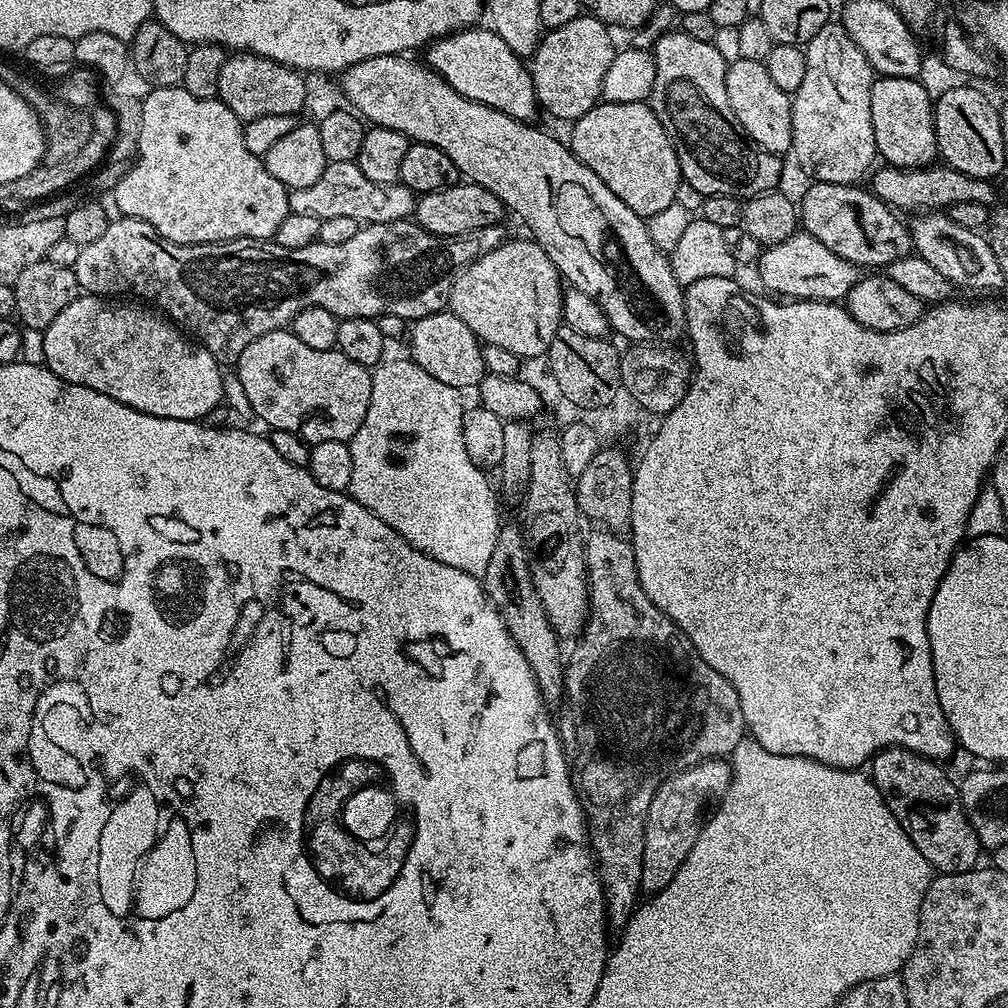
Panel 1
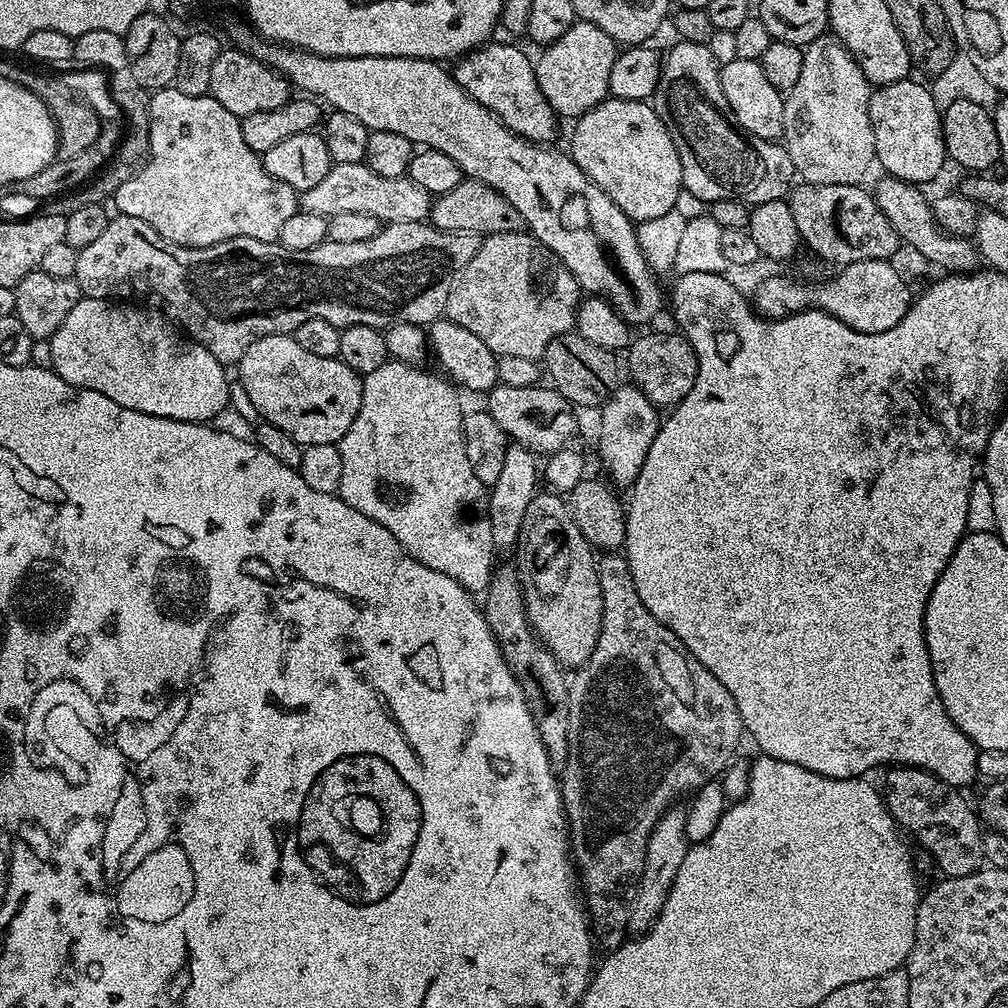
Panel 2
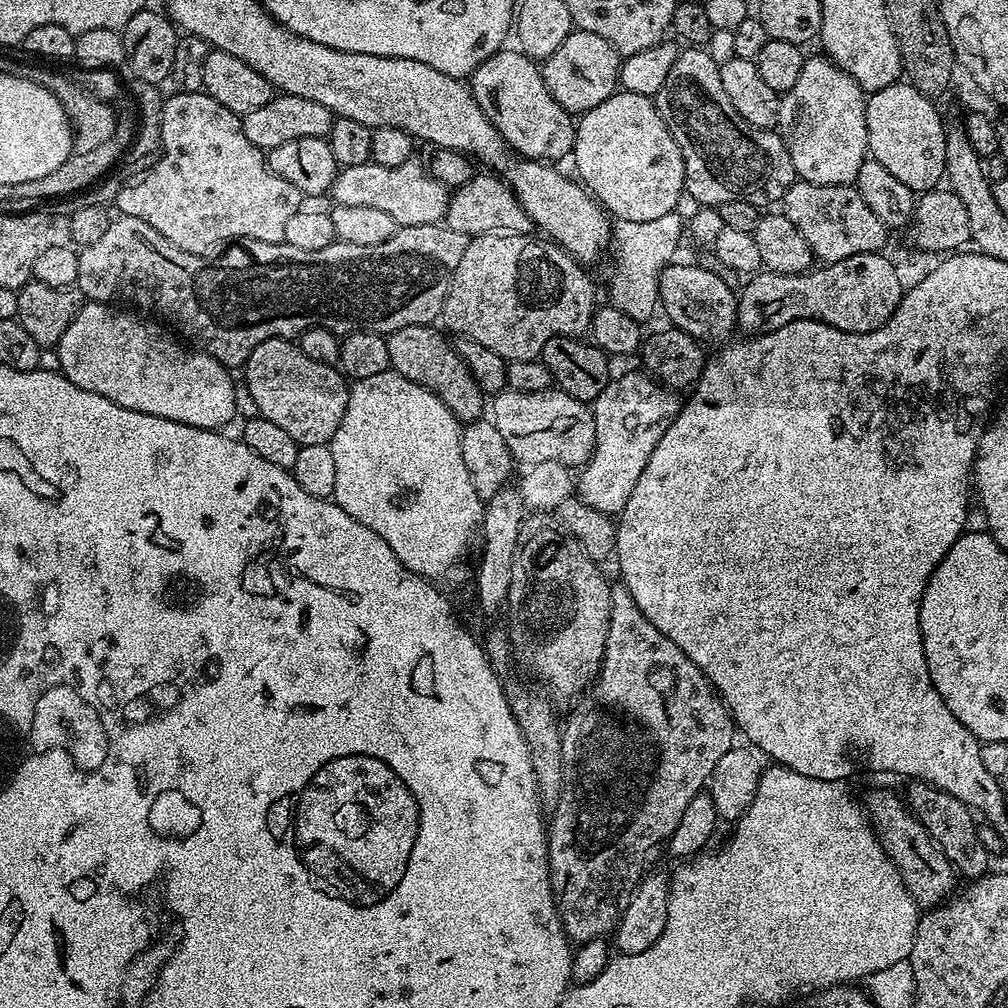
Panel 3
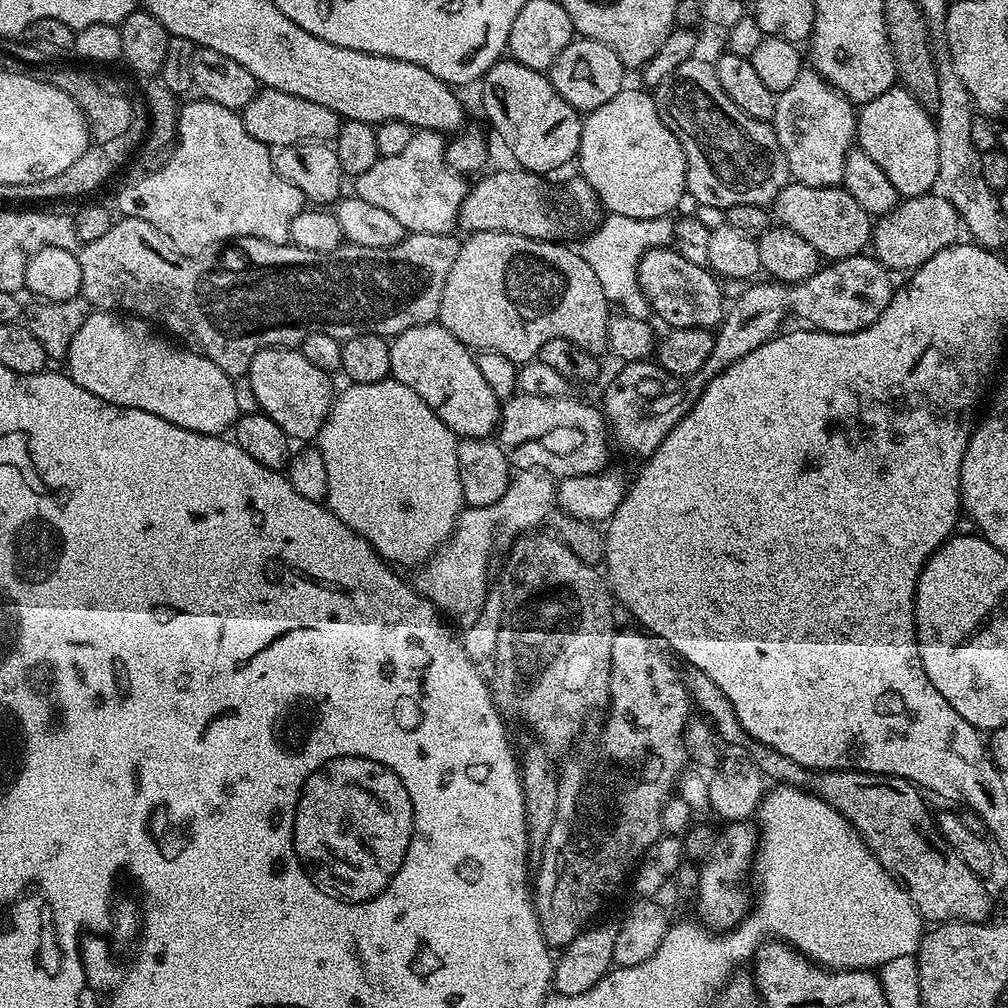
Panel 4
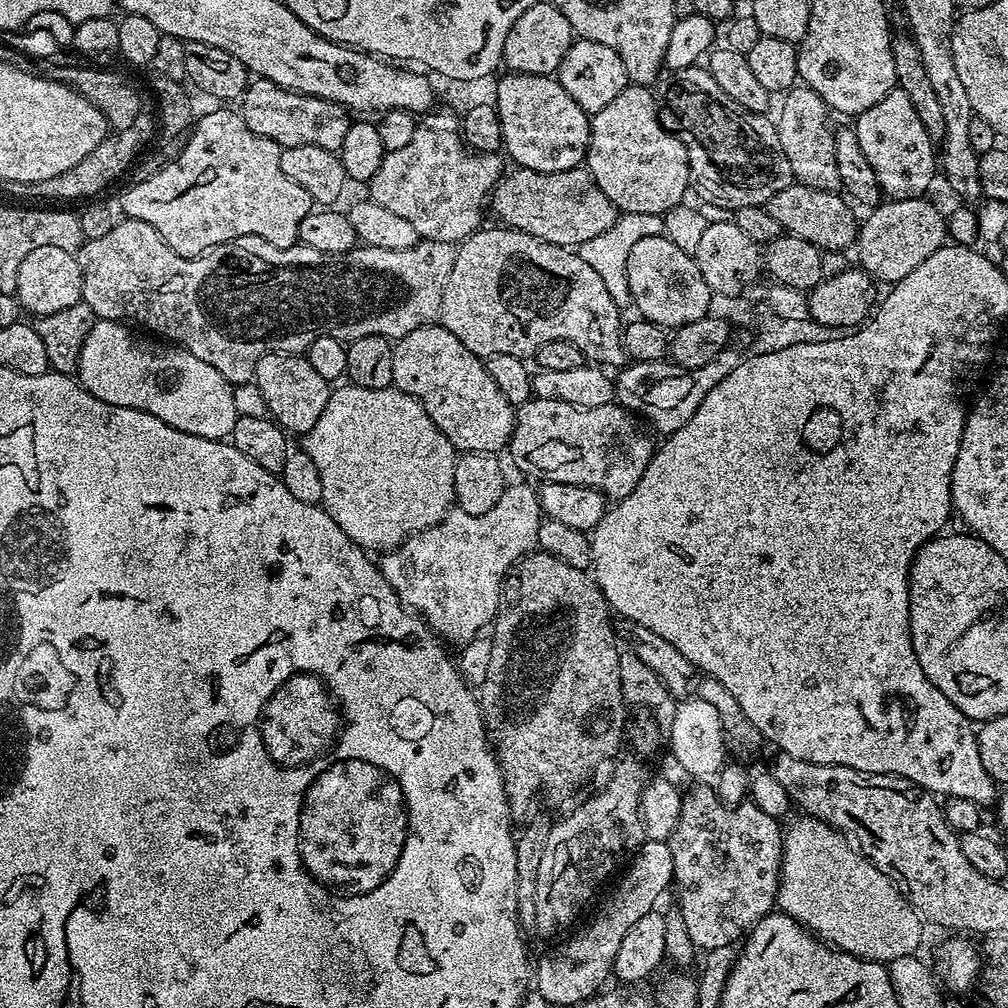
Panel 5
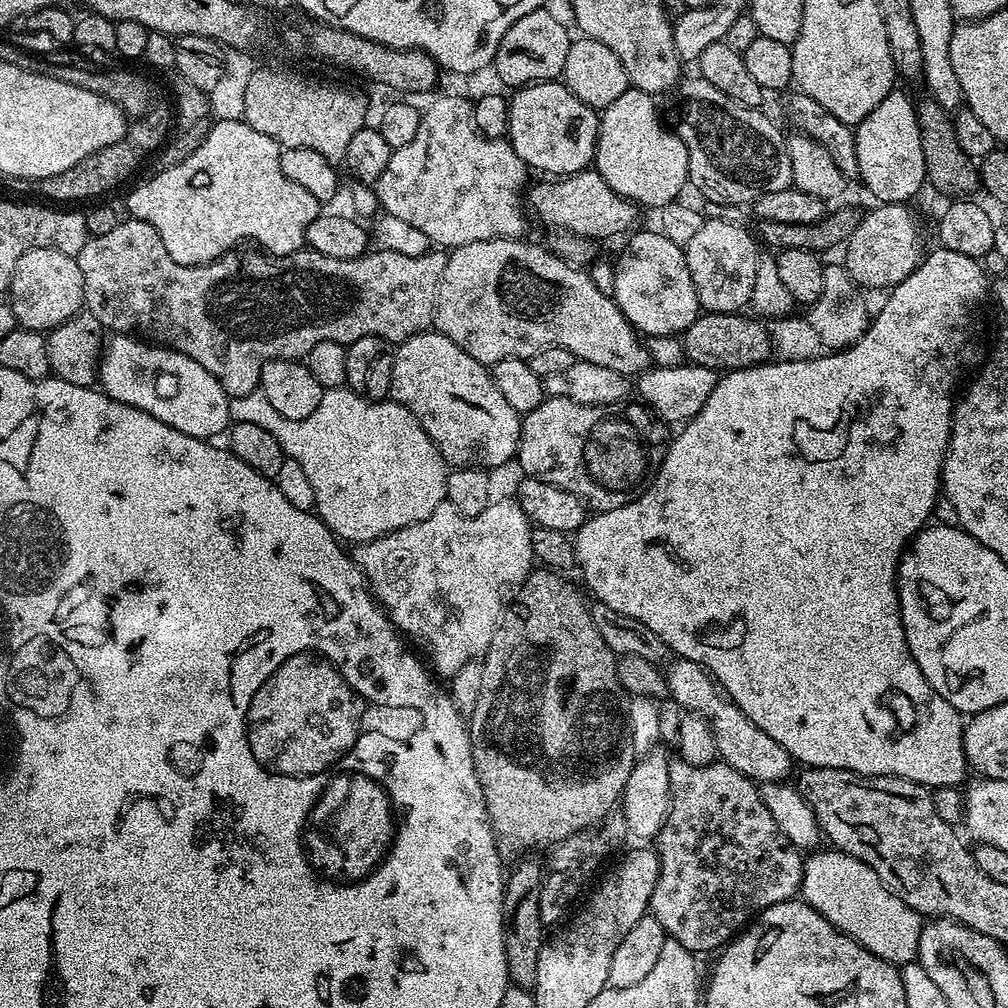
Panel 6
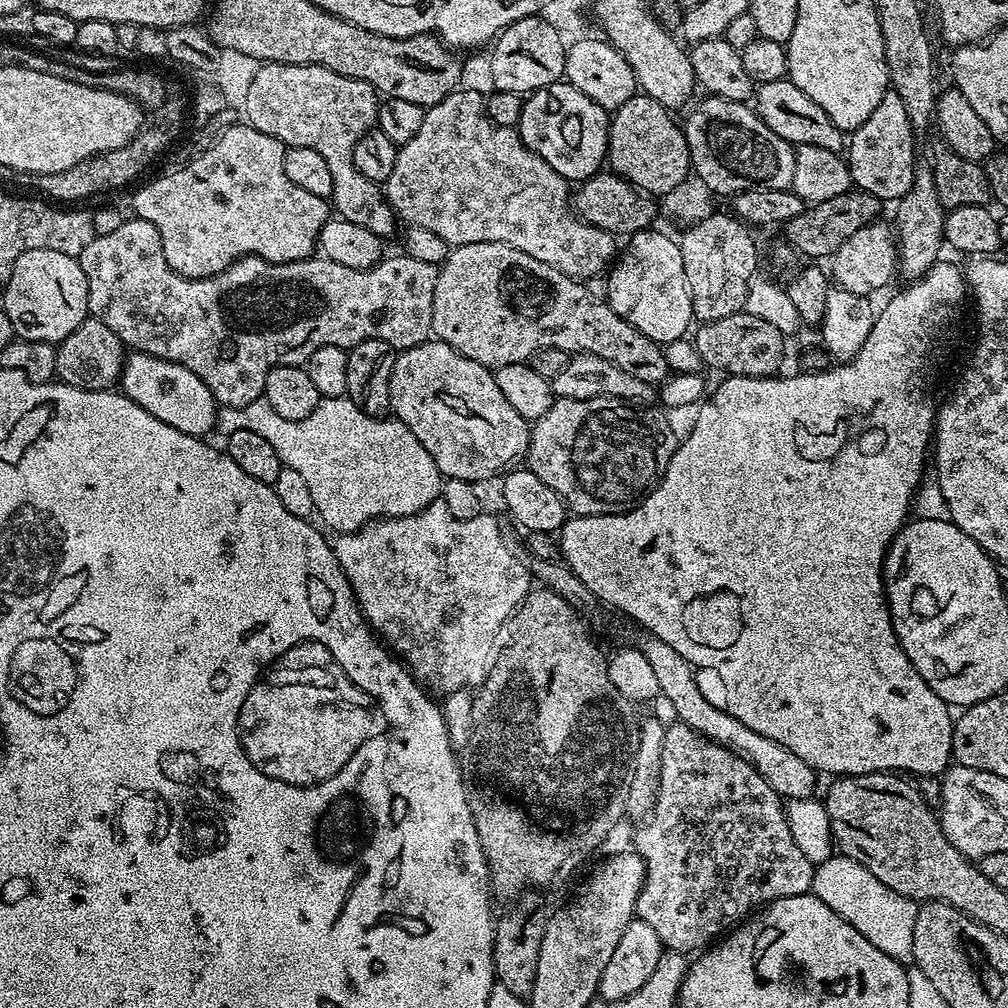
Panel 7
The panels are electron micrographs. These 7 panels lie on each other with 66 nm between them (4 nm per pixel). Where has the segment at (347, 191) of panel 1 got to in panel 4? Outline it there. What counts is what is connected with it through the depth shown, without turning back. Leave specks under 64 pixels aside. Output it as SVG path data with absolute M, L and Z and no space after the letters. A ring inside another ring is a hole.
M425 128L413 131L410 142L399 154L380 157L366 174L355 177L354 195L362 198L362 202L387 210L396 221L402 222L405 233L451 233L457 227L458 210L470 184L446 162L445 143L441 133Z

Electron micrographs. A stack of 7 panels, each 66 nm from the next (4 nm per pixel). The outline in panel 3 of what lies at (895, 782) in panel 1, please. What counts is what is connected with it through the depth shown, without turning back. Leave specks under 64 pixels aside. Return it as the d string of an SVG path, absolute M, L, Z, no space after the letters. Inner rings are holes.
M912 782L907 785L906 803L912 813L926 826L932 840L946 854L946 858L961 877L979 878L989 871L987 852L978 840L978 820L973 809L962 803L958 798L938 790L933 784Z

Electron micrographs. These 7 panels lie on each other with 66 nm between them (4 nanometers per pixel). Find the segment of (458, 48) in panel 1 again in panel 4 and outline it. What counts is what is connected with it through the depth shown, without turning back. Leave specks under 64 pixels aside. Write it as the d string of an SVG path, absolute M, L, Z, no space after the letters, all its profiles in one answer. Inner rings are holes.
M501 58L483 76L483 84L480 100L484 103L484 116L521 169L545 174L577 159L582 138L581 113L554 90L544 72L522 66L511 58Z

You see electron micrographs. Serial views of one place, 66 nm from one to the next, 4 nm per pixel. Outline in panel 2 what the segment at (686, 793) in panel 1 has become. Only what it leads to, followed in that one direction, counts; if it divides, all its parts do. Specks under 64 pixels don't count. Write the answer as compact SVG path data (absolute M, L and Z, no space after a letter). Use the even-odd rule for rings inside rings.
M673 806L660 815L660 821L650 834L650 842L646 846L646 866L642 870L642 878L638 882L638 890L630 910L629 933L647 932L664 908L666 898L670 894L670 886L674 886L674 878L678 874L678 866L682 866L682 858L686 858L690 847L690 841L684 833L686 816L687 811L683 807Z

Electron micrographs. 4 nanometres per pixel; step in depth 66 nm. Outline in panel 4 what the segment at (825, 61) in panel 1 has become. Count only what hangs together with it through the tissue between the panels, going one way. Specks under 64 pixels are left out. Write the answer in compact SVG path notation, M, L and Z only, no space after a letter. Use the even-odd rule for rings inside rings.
M801 70L798 79L794 81L794 86L777 95L776 112L772 115L770 123L776 129L776 137L782 146L782 154L786 154L788 171L795 183L819 188L834 188L842 185L848 152L854 148L856 139L857 115L857 109L852 101L832 88L814 70Z

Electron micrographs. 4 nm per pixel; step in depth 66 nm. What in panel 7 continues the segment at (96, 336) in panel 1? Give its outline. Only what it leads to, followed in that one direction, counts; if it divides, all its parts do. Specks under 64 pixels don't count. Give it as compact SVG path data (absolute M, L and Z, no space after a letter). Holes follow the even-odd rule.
M132 352L125 359L118 384L124 395L142 406L142 410L154 414L154 418L166 422L166 426L174 426L174 430L204 438L216 424L218 405L210 390L198 374L186 370L186 366L178 362L154 358L145 352Z

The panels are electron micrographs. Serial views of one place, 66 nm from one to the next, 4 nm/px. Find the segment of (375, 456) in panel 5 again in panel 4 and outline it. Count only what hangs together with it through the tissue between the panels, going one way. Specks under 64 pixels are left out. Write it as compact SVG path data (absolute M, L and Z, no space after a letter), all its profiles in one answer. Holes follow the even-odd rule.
M389 378L387 380L383 380L382 382L366 382L365 384L354 384L349 383L347 385L348 389L345 390L344 393L337 395L332 402L332 408L328 411L328 417L326 418L326 422L322 426L322 430L320 431L320 435L316 437L314 444L315 447L320 449L320 453L322 454L322 462L326 462L326 482L328 483L328 495L326 497L326 507L330 509L330 511L338 517L340 521L343 522L346 526L350 526L350 530L354 530L359 534L362 538L366 538L366 542L370 542L370 546L377 552L378 555L384 561L391 562L393 565L401 566L400 564L412 564L411 566L419 566L424 563L425 560L428 560L432 555L436 552L436 549L440 547L441 544L445 544L448 540L448 537L452 535L456 530L456 519L460 516L461 512L464 511L466 505L464 499L462 498L462 478L458 478L458 450L456 449L458 443L458 437L453 433L450 429L447 428L446 424L442 422L438 414L434 412L416 394L413 390L410 390L409 386L404 386L402 382Z

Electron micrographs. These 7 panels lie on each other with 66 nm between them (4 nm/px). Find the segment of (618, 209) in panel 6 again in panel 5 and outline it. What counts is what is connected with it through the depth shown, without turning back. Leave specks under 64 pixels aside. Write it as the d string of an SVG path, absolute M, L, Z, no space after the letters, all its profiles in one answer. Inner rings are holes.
M519 166L511 170L513 172L507 171L501 175L499 182L492 187L490 197L490 212L492 208L493 214L500 219L497 221L501 225L517 228L520 232L530 234L542 242L557 244L563 248L572 248L589 242L590 239L614 226L618 217L618 209L614 206L614 202L610 202L610 198L606 198L606 194L602 194L602 190L588 173L587 167L581 166L561 172L539 172Z

